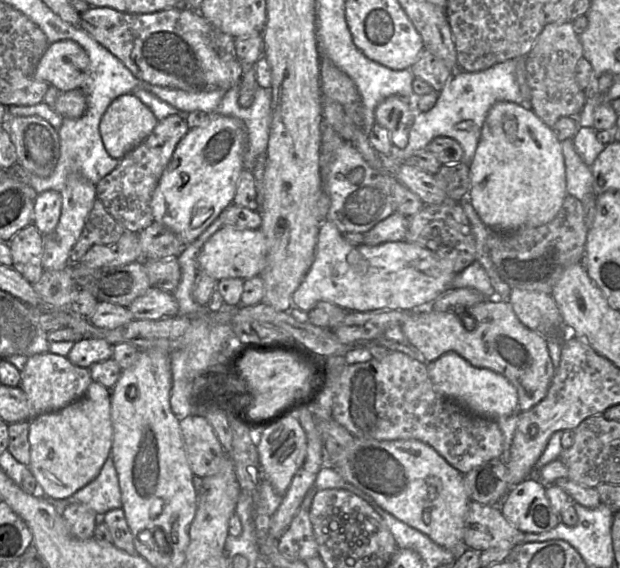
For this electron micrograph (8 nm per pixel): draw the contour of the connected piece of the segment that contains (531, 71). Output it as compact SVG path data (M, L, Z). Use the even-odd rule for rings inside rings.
M570 21L546 25L525 57L526 80L531 92L529 108L549 127L563 116L577 118L586 102L585 91L576 81L577 63L581 58L583 58L583 47L574 31L573 22Z

